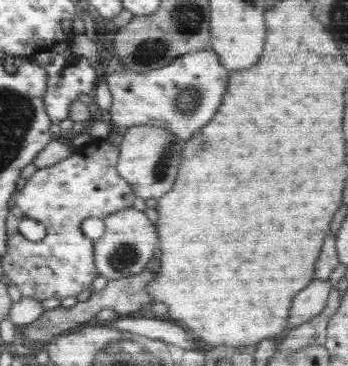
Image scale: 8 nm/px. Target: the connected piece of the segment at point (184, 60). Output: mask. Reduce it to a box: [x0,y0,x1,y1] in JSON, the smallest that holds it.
[102,47,229,141]

